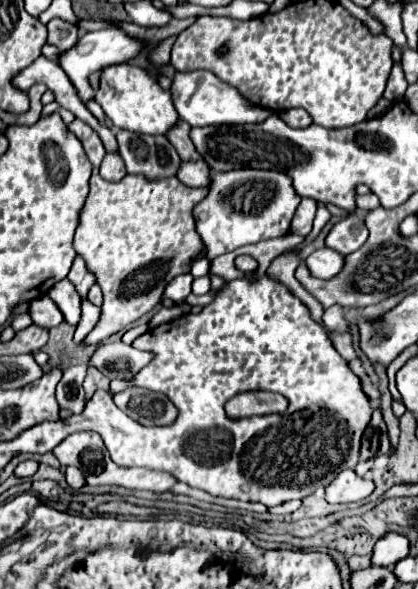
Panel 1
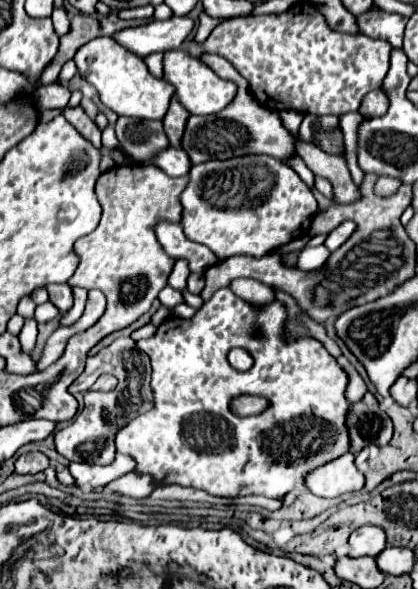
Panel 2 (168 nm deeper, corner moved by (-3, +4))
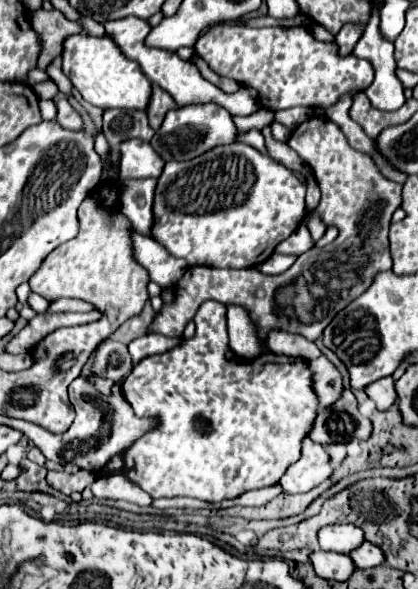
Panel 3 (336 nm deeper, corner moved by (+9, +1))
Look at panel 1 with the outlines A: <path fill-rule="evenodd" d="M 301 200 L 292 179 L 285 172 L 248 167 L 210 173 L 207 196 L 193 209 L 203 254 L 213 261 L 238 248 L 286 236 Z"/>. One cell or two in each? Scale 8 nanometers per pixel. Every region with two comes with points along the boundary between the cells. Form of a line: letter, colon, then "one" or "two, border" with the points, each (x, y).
A: one

